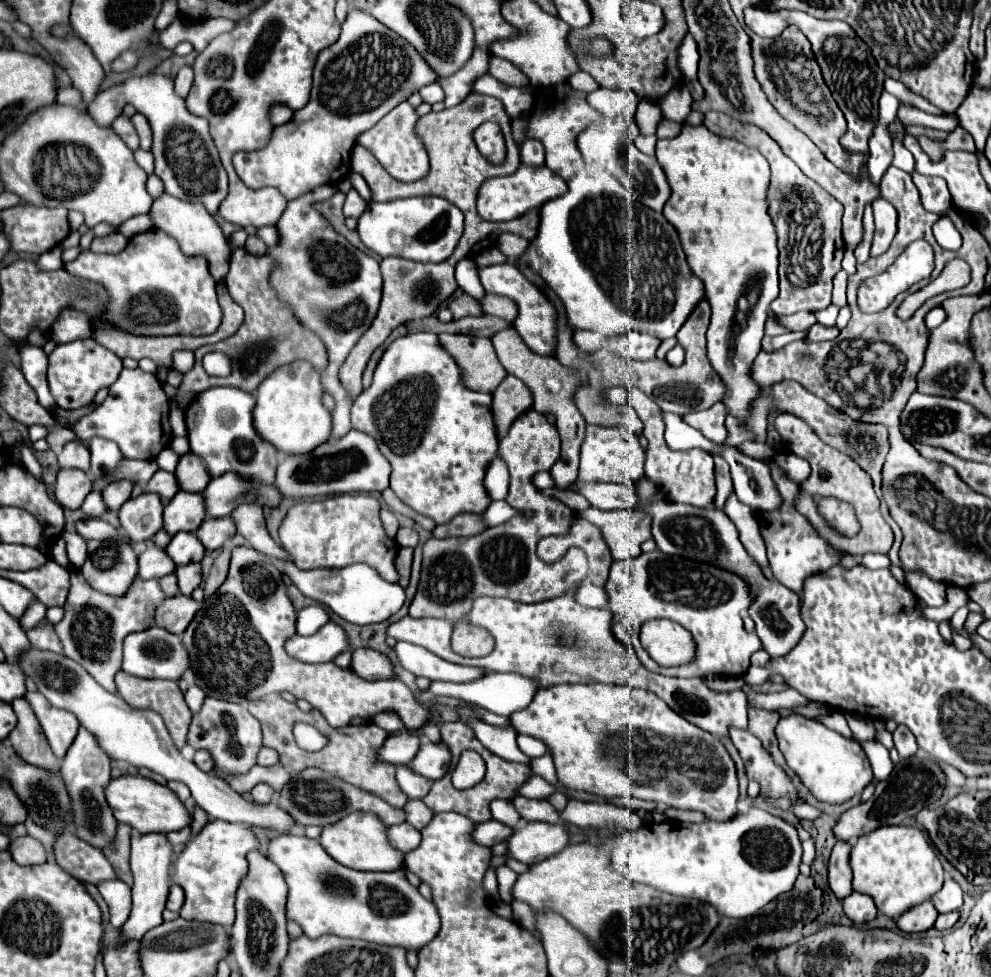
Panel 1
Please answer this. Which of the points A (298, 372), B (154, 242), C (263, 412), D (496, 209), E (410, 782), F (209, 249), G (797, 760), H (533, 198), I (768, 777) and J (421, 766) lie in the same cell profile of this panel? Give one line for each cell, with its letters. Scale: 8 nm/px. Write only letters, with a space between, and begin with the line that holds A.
A C
B
D H
E
F
G
I
J

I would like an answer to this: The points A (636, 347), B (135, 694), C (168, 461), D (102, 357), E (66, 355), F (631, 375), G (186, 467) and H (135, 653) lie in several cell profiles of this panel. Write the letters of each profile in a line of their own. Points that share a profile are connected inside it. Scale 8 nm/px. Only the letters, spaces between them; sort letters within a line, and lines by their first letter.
A
B
C
D E
F
G
H

